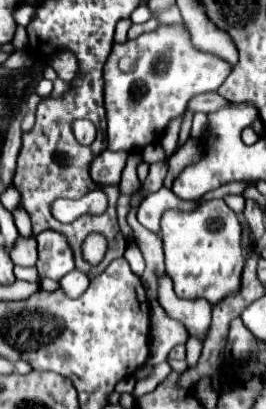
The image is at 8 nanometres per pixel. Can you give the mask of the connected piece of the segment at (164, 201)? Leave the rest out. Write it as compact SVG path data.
M162 187L162 189L150 193L150 195L140 203L140 207L138 207L138 221L140 221L146 229L150 229L150 231L154 231L154 233L160 233L160 219L162 219L162 215L164 215L164 211L168 211L168 209L194 211L194 209L200 205L200 201L204 201L204 199L196 199L196 201L192 201L192 203L188 203L186 199L176 199L176 195L172 195L170 189Z

